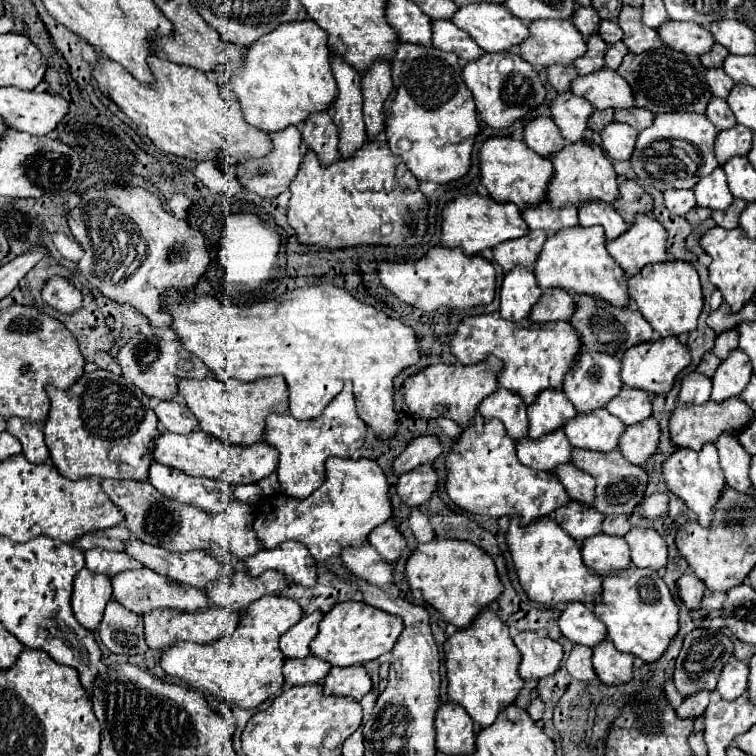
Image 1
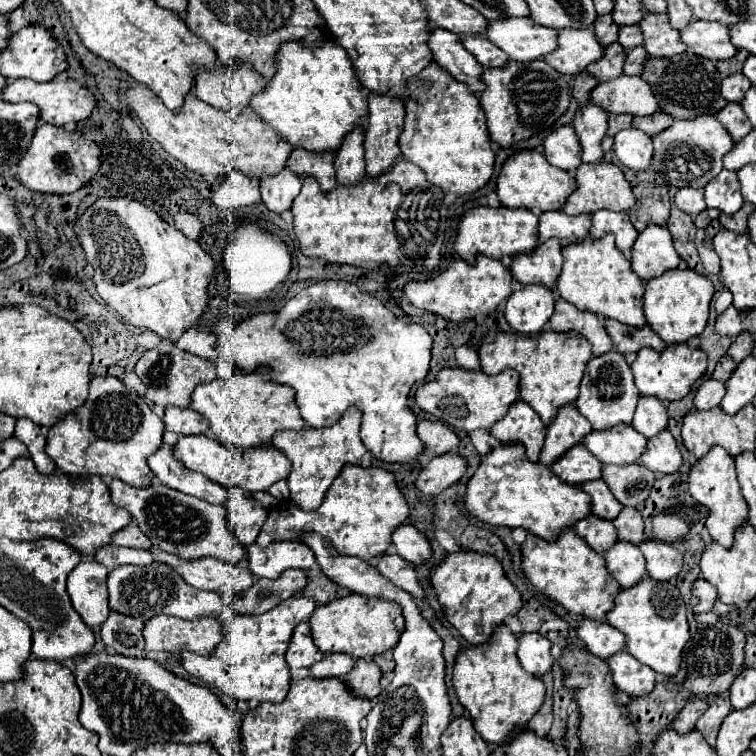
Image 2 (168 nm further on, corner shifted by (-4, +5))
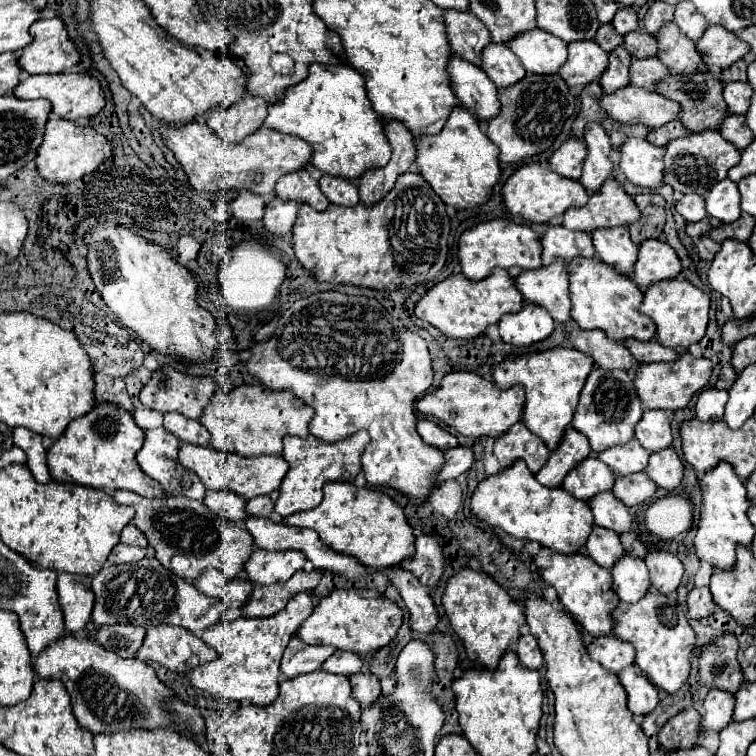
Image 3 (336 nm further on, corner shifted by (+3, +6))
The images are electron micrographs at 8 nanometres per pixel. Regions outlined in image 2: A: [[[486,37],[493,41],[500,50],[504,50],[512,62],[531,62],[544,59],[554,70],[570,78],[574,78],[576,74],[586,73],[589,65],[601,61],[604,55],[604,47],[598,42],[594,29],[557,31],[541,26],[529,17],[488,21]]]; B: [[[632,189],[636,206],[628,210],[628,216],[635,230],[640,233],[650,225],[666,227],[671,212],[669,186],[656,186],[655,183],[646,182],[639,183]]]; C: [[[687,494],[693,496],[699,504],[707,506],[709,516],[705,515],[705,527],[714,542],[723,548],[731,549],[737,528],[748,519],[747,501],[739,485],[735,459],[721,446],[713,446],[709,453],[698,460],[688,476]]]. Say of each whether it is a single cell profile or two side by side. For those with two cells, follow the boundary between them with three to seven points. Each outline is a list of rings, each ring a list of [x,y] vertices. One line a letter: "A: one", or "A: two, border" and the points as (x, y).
A: two, border (558, 31), (558, 47), (543, 58)
B: one
C: one

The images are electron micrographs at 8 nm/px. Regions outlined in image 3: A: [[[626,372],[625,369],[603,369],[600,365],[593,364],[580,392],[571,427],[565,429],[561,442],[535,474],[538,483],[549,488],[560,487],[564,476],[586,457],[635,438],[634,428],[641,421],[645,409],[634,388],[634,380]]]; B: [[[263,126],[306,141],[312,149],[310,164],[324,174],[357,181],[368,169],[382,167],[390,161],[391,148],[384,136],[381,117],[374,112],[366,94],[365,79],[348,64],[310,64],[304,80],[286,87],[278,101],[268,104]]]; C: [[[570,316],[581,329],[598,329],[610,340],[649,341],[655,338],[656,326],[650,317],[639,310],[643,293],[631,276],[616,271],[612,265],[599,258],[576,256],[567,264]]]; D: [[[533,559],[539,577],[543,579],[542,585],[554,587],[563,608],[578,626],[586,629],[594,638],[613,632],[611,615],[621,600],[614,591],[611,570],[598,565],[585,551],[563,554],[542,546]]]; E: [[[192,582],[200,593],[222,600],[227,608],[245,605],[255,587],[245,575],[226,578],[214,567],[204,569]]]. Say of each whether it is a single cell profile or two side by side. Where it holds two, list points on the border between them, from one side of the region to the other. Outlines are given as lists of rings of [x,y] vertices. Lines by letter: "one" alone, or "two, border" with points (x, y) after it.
A: two, border (571, 427), (576, 428), (586, 438), (592, 453)
B: one
C: one
D: one
E: one

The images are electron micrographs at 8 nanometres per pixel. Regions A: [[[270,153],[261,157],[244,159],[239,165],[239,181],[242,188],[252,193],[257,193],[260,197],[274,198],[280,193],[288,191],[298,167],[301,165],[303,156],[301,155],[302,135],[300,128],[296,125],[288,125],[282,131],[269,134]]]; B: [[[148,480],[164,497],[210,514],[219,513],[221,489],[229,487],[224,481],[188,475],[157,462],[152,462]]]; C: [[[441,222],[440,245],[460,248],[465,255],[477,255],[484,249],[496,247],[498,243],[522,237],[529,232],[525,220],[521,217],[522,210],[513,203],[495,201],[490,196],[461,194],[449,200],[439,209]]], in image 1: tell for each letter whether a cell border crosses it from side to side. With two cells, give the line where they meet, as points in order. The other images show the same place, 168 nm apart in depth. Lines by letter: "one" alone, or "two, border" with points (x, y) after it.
A: one
B: one
C: one

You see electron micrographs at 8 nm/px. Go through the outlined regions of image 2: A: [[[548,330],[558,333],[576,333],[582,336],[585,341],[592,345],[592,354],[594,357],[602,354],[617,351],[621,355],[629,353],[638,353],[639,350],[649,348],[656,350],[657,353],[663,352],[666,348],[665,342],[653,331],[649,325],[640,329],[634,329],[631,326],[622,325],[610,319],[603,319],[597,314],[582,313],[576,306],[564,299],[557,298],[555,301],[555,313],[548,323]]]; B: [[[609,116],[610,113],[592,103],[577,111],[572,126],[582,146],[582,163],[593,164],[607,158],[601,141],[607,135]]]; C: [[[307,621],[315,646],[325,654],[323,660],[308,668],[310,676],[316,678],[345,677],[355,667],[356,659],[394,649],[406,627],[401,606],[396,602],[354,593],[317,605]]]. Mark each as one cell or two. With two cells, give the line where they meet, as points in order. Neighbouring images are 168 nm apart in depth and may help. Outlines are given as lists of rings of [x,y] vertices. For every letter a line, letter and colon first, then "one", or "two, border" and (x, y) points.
A: two, border (605, 319), (604, 327), (612, 340), (614, 350)
B: one
C: two, border (325, 654), (343, 652), (348, 653), (355, 659)

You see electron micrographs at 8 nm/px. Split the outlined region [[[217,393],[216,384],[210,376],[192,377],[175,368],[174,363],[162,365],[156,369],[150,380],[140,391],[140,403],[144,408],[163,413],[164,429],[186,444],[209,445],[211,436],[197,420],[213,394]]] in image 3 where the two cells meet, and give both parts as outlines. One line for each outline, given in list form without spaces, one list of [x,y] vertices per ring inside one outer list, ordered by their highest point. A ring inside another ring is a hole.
[[[171,363],[162,365],[160,369],[156,369],[152,373],[150,380],[142,387],[139,399],[144,408],[163,414],[180,413],[188,419],[198,420],[215,393],[217,393],[217,387],[210,376],[192,377],[192,375],[175,368],[174,363]]]
[[[164,413],[164,429],[186,444],[209,445],[211,436],[201,423],[180,413]]]

